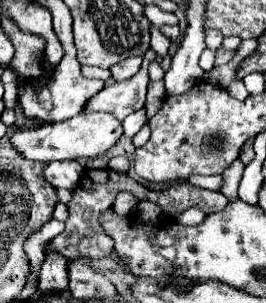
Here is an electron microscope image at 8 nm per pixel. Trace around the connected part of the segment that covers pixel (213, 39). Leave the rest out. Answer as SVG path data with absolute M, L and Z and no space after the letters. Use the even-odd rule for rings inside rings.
M205 29L205 43L209 49L217 51L223 45L223 35L217 29Z

